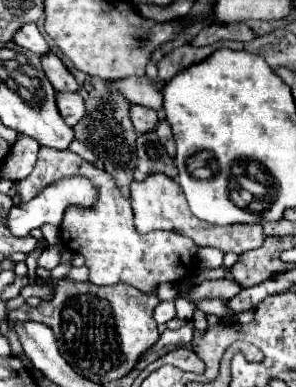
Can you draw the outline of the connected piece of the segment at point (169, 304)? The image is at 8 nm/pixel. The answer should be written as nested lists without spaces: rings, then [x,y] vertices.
[[[160,301],[154,309],[154,319],[156,323],[166,323],[172,317],[176,317],[176,309],[174,309],[174,301]]]

